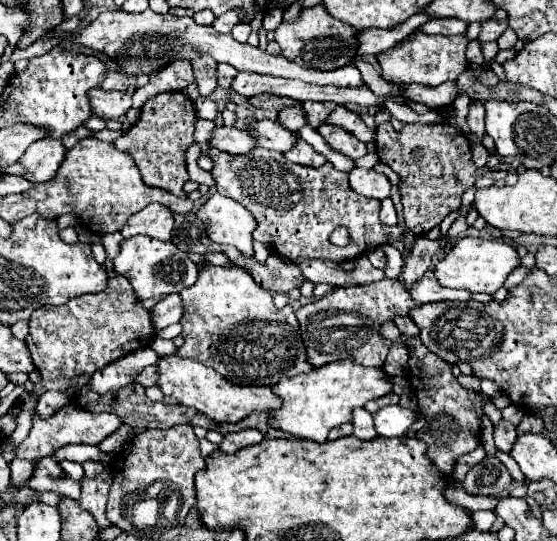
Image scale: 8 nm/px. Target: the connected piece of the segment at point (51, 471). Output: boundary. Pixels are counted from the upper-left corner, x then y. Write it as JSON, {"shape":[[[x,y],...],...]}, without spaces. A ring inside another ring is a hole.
{"shape":[[[51,457],[37,461],[37,467],[33,469],[33,477],[31,477],[31,489],[53,491],[53,493],[73,497],[73,499],[79,499],[79,495],[81,495],[79,481],[63,477],[59,463]]]}

